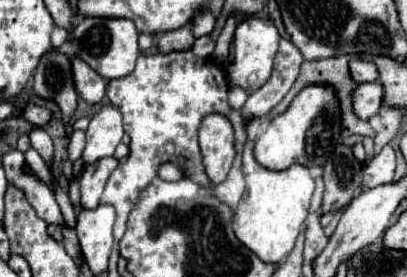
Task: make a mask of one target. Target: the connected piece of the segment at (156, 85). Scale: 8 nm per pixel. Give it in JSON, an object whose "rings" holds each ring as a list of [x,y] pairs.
{"rings":[[[192,51],[168,53],[168,55],[162,53],[140,55],[136,61],[136,69],[128,77],[110,81],[110,103],[122,113],[124,131],[132,139],[126,163],[122,163],[112,171],[112,175],[106,181],[104,195],[100,199],[100,203],[112,205],[116,209],[118,215],[114,225],[116,243],[122,239],[126,231],[128,215],[138,203],[140,193],[157,176],[158,167],[162,163],[174,163],[176,167],[182,169],[186,177],[192,177],[192,181],[206,187],[206,171],[202,165],[202,153],[198,145],[198,127],[204,115],[210,113],[220,113],[228,117],[234,127],[236,157],[226,181],[214,185],[212,193],[230,209],[236,209],[244,193],[244,175],[240,171],[240,165],[242,165],[242,147],[246,143],[246,125],[240,113],[228,107],[226,97],[228,97],[226,73],[210,59],[194,57]]]}

